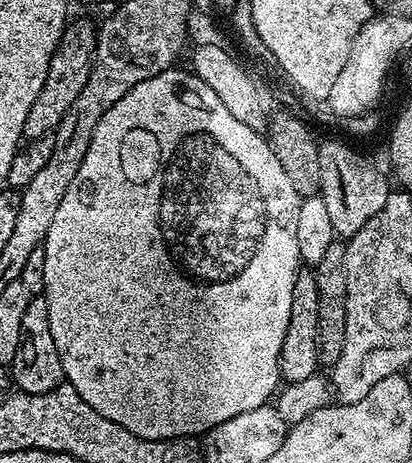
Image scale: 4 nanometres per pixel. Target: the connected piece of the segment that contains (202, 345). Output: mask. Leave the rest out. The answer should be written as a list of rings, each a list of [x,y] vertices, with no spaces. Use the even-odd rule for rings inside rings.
[[[178,67],[165,69],[160,75],[152,79],[144,79],[144,83],[136,83],[124,99],[120,99],[108,111],[104,111],[104,119],[96,123],[96,131],[92,131],[92,143],[88,143],[88,155],[84,155],[84,163],[80,163],[80,171],[72,174],[64,186],[64,199],[60,199],[60,208],[57,209],[52,219],[52,227],[48,227],[48,235],[42,245],[44,249],[44,296],[48,303],[48,327],[52,331],[52,339],[56,339],[56,351],[60,351],[60,363],[65,384],[72,386],[104,419],[112,419],[120,427],[132,431],[134,437],[143,437],[149,441],[168,441],[171,439],[190,439],[193,433],[209,434],[220,423],[232,419],[236,415],[244,415],[244,411],[252,411],[256,407],[267,404],[275,396],[280,385],[278,360],[280,359],[280,347],[284,347],[284,331],[288,331],[288,319],[292,315],[292,295],[296,287],[296,279],[300,272],[300,247],[296,247],[296,215],[300,215],[302,198],[298,196],[287,172],[280,165],[279,159],[273,153],[273,147],[269,140],[260,132],[257,133],[246,121],[241,121],[234,109],[224,107],[221,99],[206,88],[204,82],[196,77],[193,72],[181,73]]]

